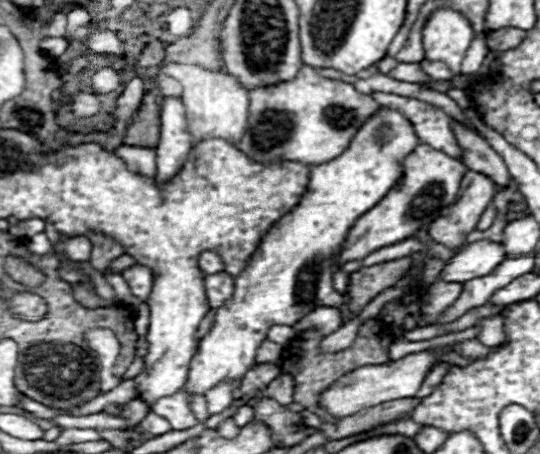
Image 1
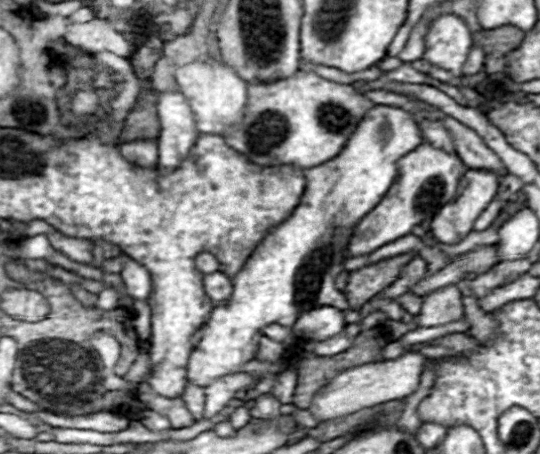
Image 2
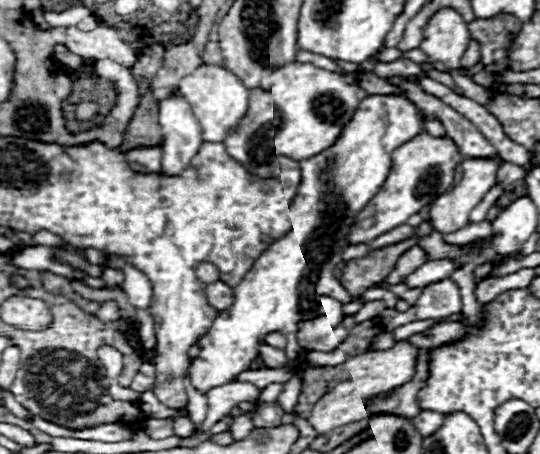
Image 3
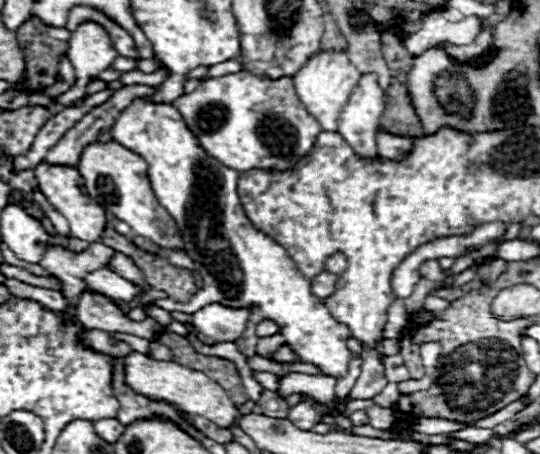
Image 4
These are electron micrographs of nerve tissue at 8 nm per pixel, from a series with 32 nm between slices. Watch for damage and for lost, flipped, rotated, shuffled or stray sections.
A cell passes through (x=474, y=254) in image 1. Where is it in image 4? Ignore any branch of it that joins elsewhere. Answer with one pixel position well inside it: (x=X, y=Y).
(x=103, y=280)

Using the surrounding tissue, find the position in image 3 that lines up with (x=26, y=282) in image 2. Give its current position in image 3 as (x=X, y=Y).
(x=29, y=292)

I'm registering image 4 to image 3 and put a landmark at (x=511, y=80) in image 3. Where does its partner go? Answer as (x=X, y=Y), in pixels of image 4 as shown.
(x=25, y=90)

